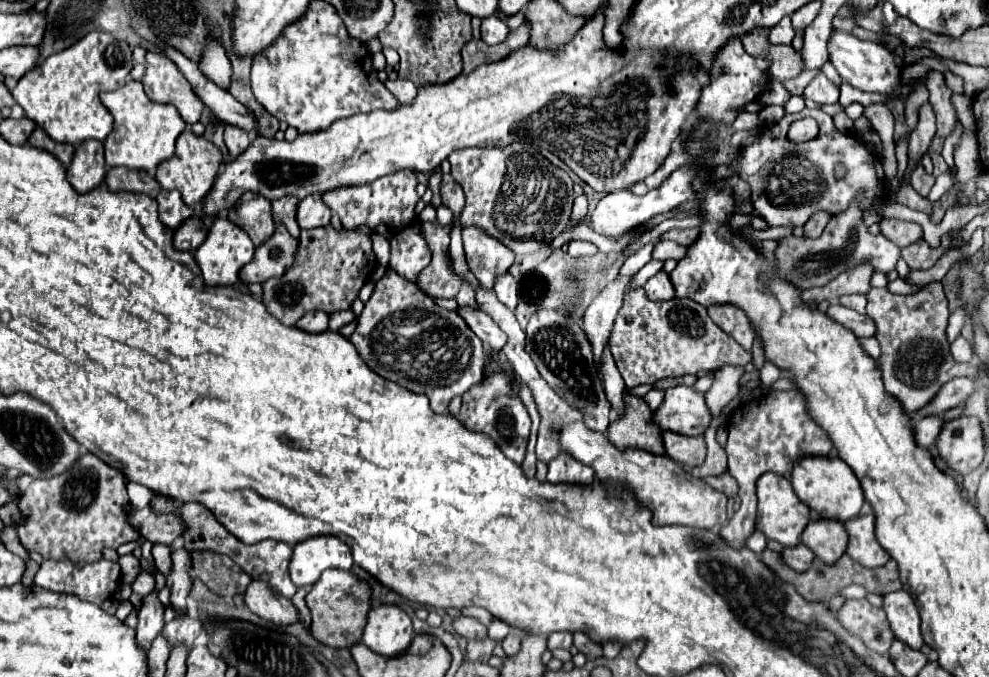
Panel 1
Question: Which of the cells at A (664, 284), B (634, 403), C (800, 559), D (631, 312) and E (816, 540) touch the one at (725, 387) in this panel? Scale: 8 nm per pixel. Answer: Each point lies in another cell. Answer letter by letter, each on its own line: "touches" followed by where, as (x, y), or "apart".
A: apart
B: apart
C: apart
D: touches (726, 365)
E: apart

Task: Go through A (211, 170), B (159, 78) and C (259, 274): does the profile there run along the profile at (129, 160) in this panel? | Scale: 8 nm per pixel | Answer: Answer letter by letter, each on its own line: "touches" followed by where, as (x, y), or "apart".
A: touches (173, 152)
B: touches (163, 103)
C: apart

